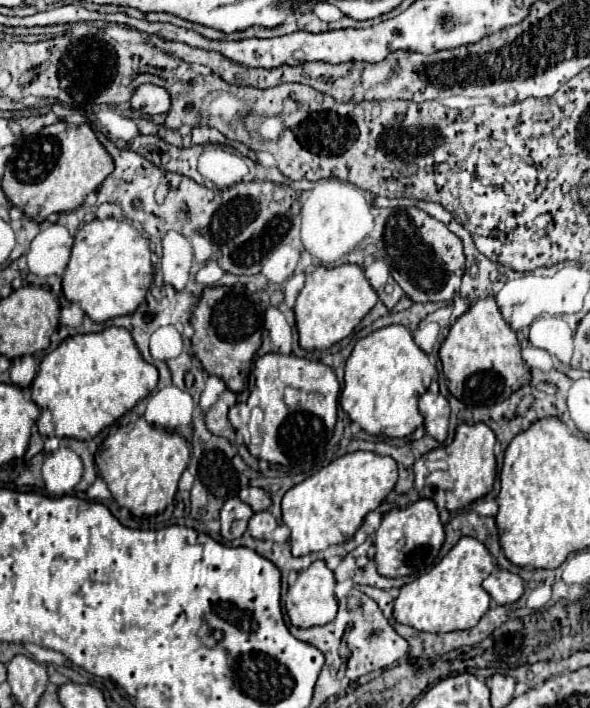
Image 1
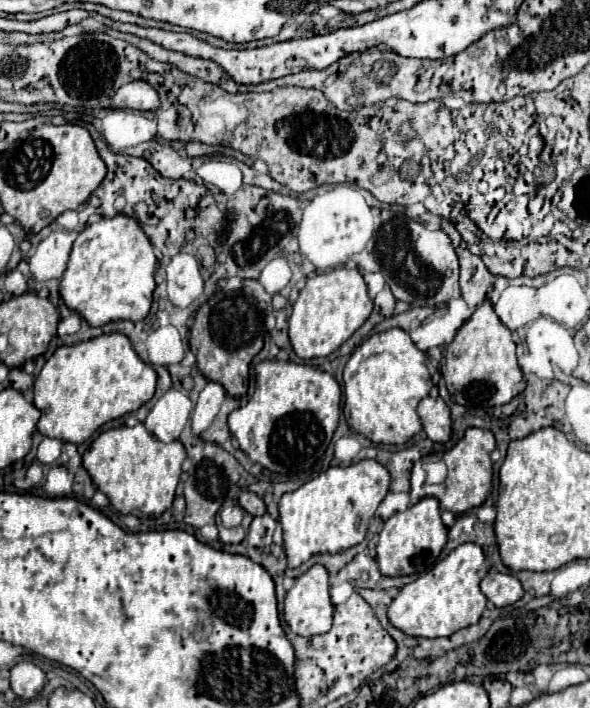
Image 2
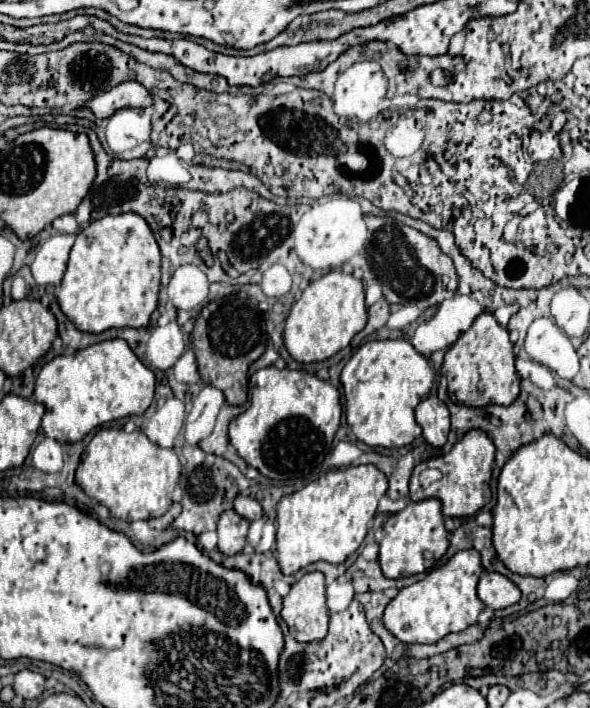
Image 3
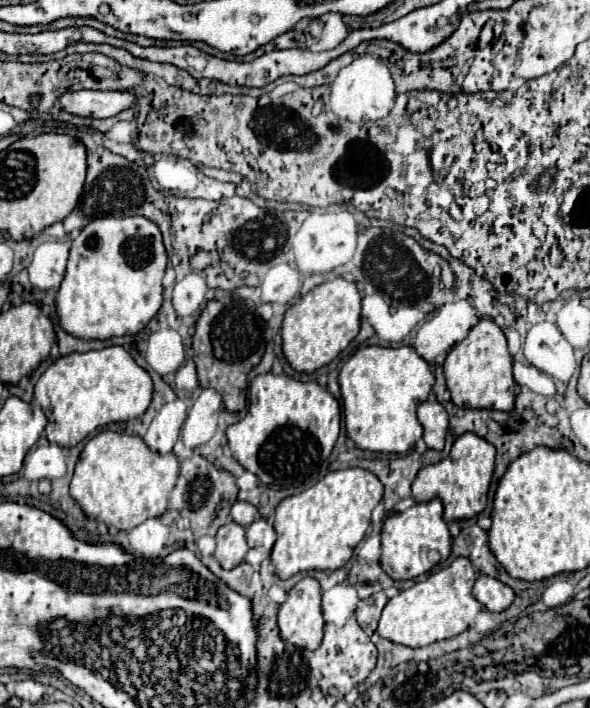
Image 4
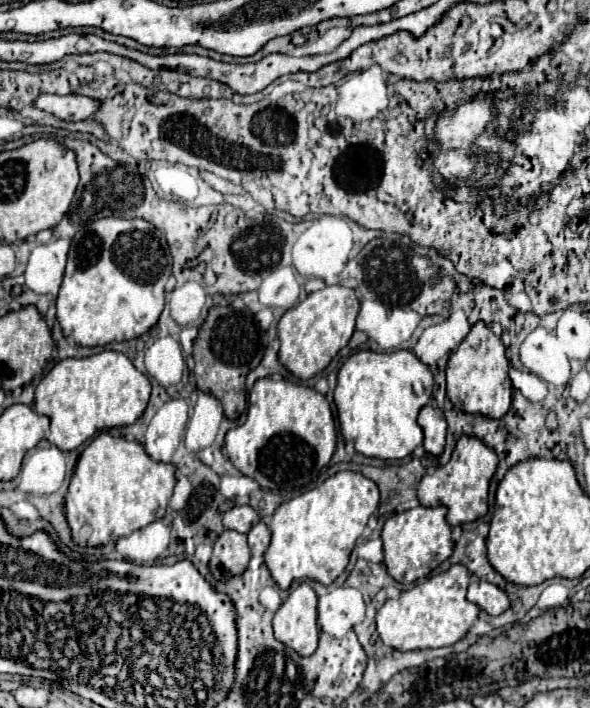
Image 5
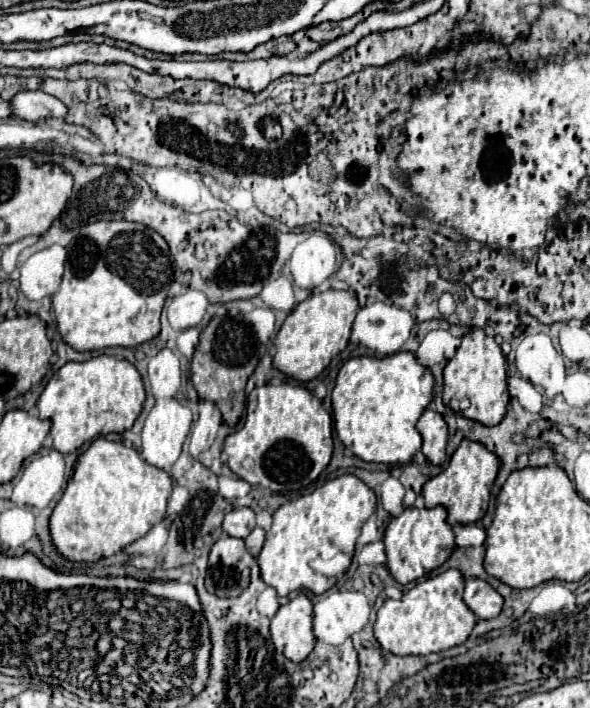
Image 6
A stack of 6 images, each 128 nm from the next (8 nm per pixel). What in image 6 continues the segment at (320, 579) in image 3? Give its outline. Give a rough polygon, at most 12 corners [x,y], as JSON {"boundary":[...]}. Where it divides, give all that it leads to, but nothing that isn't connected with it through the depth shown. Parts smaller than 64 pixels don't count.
{"boundary":[[312,602],[280,606],[270,624],[276,650],[292,662],[312,652]]}

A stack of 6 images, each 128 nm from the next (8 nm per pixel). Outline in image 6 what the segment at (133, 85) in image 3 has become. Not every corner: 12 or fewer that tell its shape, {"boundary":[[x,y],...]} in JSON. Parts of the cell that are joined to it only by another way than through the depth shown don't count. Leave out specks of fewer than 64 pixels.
{"boundary":[[22,90],[12,116],[64,120],[66,106],[40,90]]}

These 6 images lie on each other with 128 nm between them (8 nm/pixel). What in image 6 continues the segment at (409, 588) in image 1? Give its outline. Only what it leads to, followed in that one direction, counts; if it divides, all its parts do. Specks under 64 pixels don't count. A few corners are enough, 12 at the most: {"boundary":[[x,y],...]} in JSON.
{"boundary":[[446,570],[374,622],[396,656],[462,644],[478,618],[464,604],[464,578]]}

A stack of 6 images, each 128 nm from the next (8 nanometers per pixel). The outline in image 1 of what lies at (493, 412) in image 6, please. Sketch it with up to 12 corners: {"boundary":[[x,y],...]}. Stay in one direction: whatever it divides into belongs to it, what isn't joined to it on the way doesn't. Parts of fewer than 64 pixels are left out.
{"boundary":[[494,296],[440,348],[454,398],[492,406],[530,382]]}

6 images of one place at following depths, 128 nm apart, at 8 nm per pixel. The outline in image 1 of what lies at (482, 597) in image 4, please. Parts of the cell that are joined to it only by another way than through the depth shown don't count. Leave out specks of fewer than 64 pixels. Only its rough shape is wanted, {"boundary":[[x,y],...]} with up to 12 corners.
{"boundary":[[496,568],[482,588],[496,604],[512,604],[522,592],[522,578]]}

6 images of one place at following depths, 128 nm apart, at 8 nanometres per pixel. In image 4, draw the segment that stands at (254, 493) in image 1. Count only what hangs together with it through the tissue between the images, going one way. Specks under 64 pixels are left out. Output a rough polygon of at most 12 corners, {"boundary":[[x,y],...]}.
{"boundary":[[236,502],[230,518],[240,526],[258,518],[258,508],[250,502]]}

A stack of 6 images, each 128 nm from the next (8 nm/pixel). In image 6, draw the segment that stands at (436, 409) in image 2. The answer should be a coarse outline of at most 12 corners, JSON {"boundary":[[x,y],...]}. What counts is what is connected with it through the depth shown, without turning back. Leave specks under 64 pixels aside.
{"boundary":[[424,410],[416,424],[422,454],[446,460],[448,426],[440,412]]}

